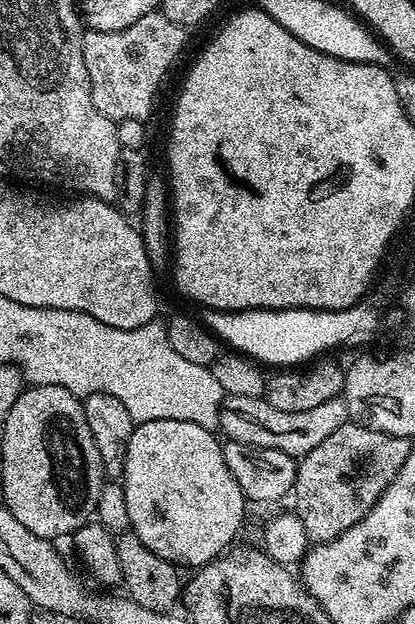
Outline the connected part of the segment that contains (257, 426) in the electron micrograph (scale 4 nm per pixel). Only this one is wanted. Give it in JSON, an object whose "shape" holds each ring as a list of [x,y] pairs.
{"shape":[[[227,395],[220,403],[220,424],[219,433],[227,441],[240,442],[244,446],[250,446],[257,450],[277,450],[286,452],[294,459],[301,459],[330,432],[338,432],[344,423],[349,421],[348,409],[343,397],[334,400],[326,400],[326,404],[318,404],[318,408],[309,408],[306,412],[282,412],[274,408],[265,397],[255,398],[254,396]]]}

